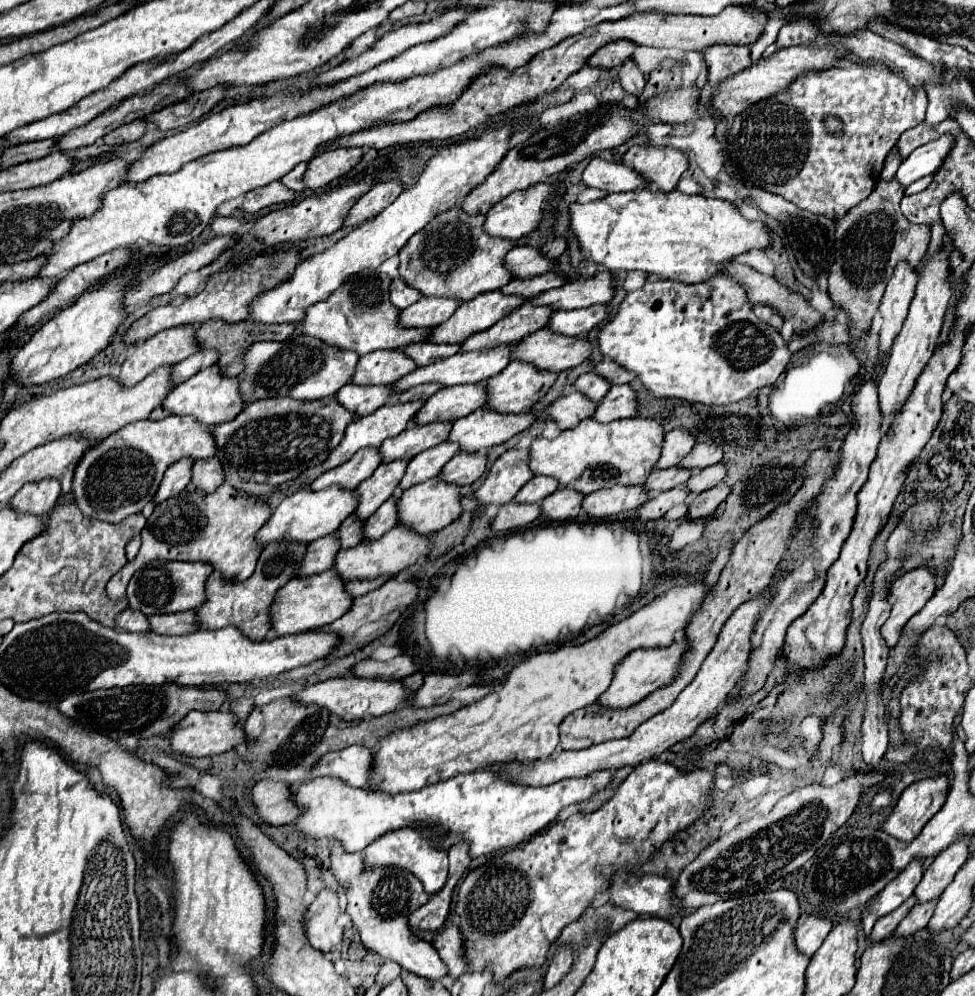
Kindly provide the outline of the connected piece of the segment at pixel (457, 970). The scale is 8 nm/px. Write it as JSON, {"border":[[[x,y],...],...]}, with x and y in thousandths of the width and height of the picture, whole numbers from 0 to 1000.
{"border":[[[459,926],[443,944],[453,966],[459,970],[459,982],[470,984],[478,974],[478,962],[474,958],[474,940],[468,928]]]}

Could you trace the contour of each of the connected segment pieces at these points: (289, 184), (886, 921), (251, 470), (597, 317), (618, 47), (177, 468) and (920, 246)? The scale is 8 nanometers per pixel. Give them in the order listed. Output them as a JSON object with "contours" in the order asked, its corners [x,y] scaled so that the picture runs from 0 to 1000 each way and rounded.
{"contours":[[[[302,167],[302,171],[297,171],[297,175],[293,175],[287,183],[299,193],[310,193],[314,189],[312,183],[310,183],[312,173],[314,173],[314,167]]],[[[933,900],[933,902],[931,902],[923,912],[919,912],[917,916],[913,916],[913,918],[901,922],[898,928],[896,928],[896,934],[894,934],[892,946],[903,946],[903,944],[915,940],[915,936],[917,936],[919,930],[923,928],[923,924],[925,924],[933,914],[935,914],[937,908],[939,908],[939,900]]],[[[343,398],[330,402],[263,402],[252,406],[240,422],[228,424],[219,430],[224,462],[228,464],[232,478],[244,478],[248,482],[287,488],[308,478],[318,468],[328,468],[338,458],[338,454],[351,444],[353,432],[361,422],[365,422],[365,416],[349,408]]],[[[609,305],[593,311],[572,311],[564,319],[562,329],[581,337],[603,335],[607,329],[617,325],[626,317],[626,309],[622,305]]],[[[632,40],[632,42],[626,42],[622,46],[617,46],[615,50],[611,50],[603,60],[601,64],[603,66],[617,66],[617,68],[632,68],[636,66],[642,58],[646,58],[650,54],[650,48],[652,44],[648,42],[642,42],[642,40]]],[[[193,458],[193,460],[187,460],[187,462],[178,464],[170,472],[170,476],[168,476],[166,484],[164,484],[162,496],[160,496],[160,506],[166,504],[166,502],[170,502],[170,500],[174,500],[174,498],[178,498],[178,496],[183,496],[183,494],[187,494],[191,490],[191,486],[197,480],[197,466],[199,464],[201,462]]],[[[915,179],[913,183],[903,181],[892,199],[876,207],[866,219],[857,221],[855,239],[855,265],[849,275],[849,295],[855,303],[864,305],[872,321],[876,323],[872,335],[882,339],[884,333],[894,325],[894,317],[903,307],[909,283],[917,273],[917,267],[929,259],[933,267],[942,265],[954,245],[954,227],[933,225],[923,213],[923,201],[927,187]]]]}

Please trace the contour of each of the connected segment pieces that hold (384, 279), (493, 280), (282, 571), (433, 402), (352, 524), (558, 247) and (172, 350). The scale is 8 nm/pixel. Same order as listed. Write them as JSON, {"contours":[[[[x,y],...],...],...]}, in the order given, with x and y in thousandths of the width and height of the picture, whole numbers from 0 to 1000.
{"contours":[[[[379,273],[359,277],[347,291],[343,291],[336,301],[318,307],[310,327],[314,337],[330,339],[338,347],[351,351],[367,351],[367,355],[377,355],[392,349],[414,349],[418,345],[437,343],[443,329],[416,329],[408,323],[410,311],[400,303],[400,279],[398,275]]],[[[466,207],[449,215],[410,251],[410,277],[418,287],[427,287],[435,297],[470,299],[474,303],[519,287],[527,281],[527,275],[517,267],[517,257],[531,245],[501,237],[496,233],[496,221],[498,215],[482,217],[474,211],[474,207]]],[[[277,544],[273,552],[269,552],[265,560],[263,574],[250,584],[234,584],[228,580],[226,574],[219,574],[211,584],[213,604],[205,608],[203,624],[211,633],[222,633],[224,629],[248,629],[248,635],[261,645],[267,645],[277,635],[277,608],[281,606],[283,594],[306,576],[306,566],[314,556],[314,544]]],[[[470,386],[459,388],[445,396],[427,418],[429,426],[439,424],[453,424],[453,422],[470,422],[474,418],[480,418],[482,414],[490,412],[501,404],[498,386]]],[[[365,516],[355,520],[355,524],[351,524],[351,528],[345,532],[345,538],[349,538],[351,550],[361,550],[361,548],[369,546],[373,540],[371,530],[373,530],[373,524]]],[[[568,239],[566,243],[560,243],[556,251],[560,253],[562,259],[572,259],[581,251],[581,241],[578,239]]],[[[191,325],[166,331],[133,351],[121,382],[127,388],[139,386],[148,382],[162,367],[183,365],[193,357],[201,355],[203,351],[205,345],[201,341],[201,327]]]]}

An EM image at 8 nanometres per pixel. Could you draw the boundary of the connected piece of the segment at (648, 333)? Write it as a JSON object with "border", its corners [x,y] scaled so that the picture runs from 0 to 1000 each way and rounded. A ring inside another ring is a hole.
{"border":[[[736,275],[736,279],[728,279],[728,283],[718,283],[716,287],[675,281],[665,283],[656,291],[644,293],[634,313],[615,331],[613,345],[619,357],[632,361],[642,371],[652,373],[673,400],[697,400],[720,406],[757,404],[784,388],[792,388],[812,359],[800,333],[771,313],[765,287],[745,275]]]}

